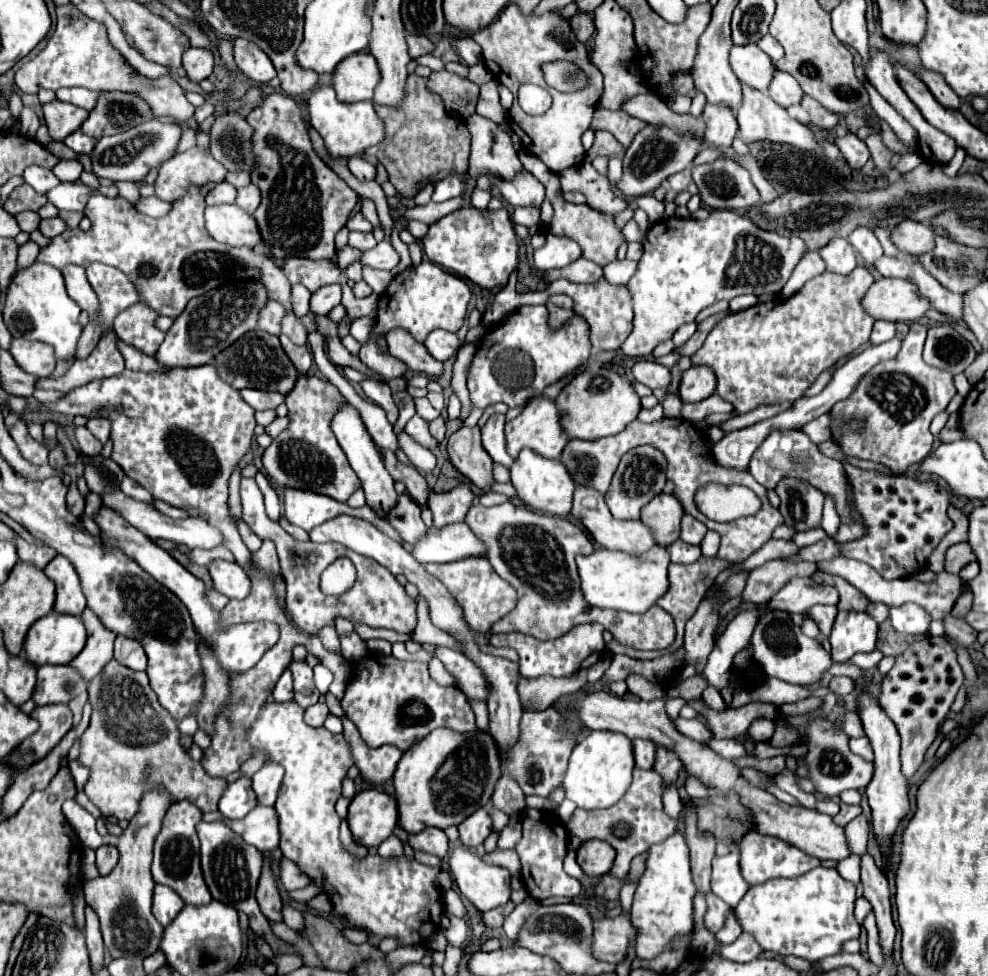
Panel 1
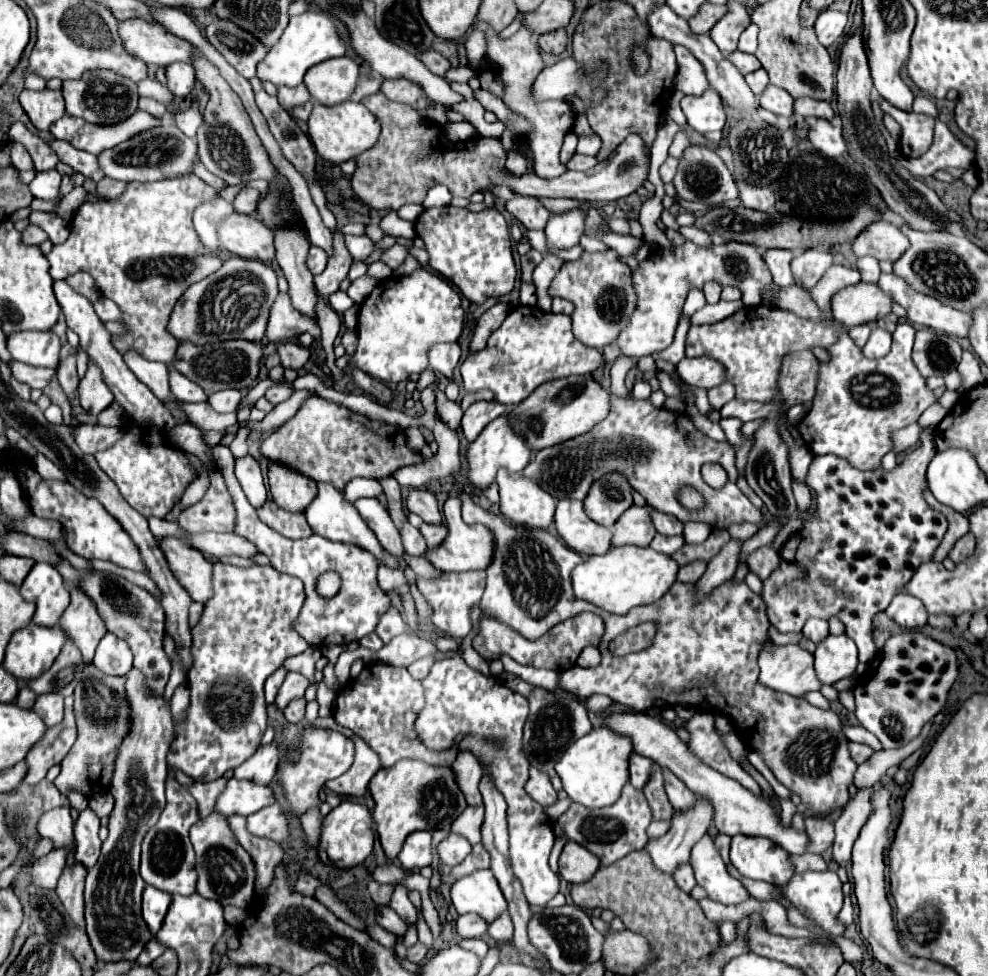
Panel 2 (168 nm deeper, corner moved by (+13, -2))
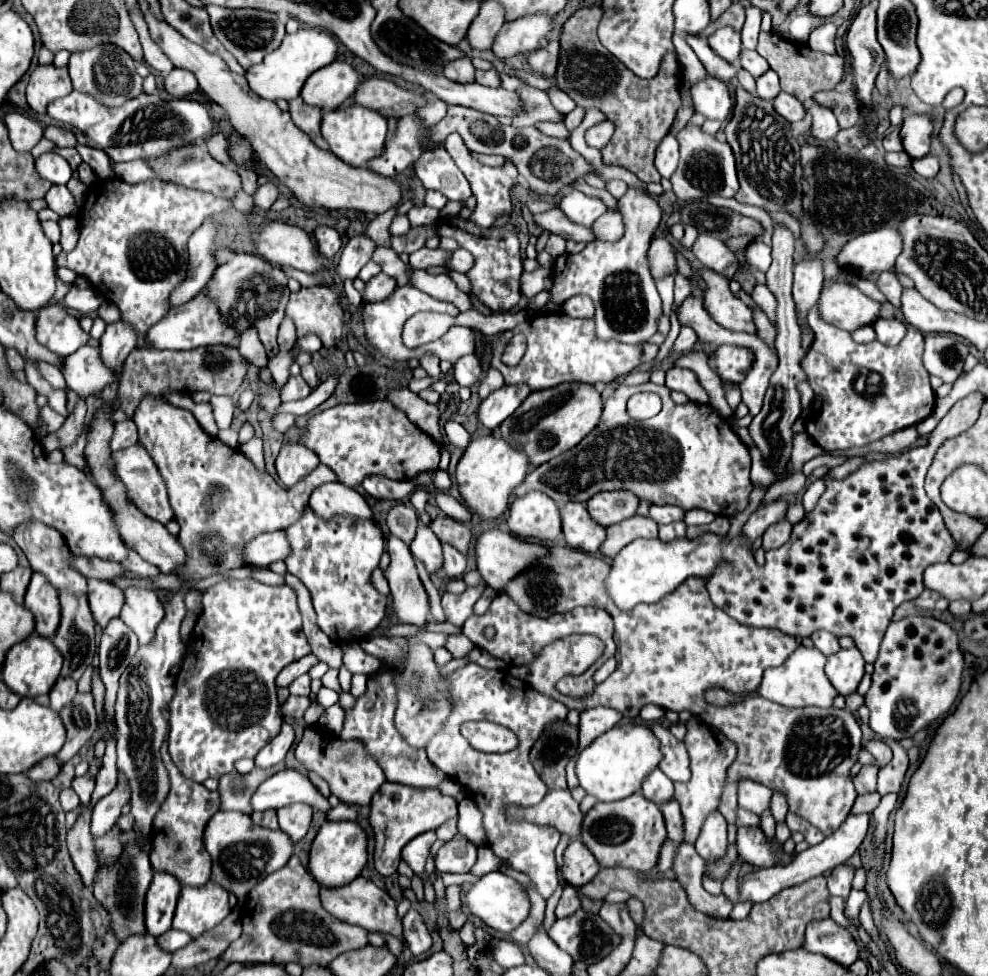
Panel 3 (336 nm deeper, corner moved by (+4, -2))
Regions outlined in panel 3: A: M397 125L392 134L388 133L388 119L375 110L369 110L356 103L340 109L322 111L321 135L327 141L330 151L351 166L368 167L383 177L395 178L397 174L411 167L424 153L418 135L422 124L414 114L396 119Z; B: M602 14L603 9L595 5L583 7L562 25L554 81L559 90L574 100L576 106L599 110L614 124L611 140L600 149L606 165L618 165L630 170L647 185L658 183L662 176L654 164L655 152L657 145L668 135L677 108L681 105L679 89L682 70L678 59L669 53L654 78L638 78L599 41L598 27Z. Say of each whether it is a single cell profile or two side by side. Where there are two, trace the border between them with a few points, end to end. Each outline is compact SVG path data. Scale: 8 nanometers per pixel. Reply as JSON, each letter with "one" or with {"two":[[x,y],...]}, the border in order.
{"A":{"two":[[389,134],[382,152],[374,157],[366,166]]},"B":"one"}

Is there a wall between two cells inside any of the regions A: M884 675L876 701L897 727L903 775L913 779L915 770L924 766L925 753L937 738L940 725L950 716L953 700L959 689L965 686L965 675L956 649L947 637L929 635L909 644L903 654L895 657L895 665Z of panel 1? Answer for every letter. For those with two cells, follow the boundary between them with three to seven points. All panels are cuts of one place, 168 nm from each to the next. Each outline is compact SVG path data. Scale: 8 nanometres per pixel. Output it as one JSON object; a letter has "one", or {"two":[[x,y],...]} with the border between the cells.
{"A":"one"}

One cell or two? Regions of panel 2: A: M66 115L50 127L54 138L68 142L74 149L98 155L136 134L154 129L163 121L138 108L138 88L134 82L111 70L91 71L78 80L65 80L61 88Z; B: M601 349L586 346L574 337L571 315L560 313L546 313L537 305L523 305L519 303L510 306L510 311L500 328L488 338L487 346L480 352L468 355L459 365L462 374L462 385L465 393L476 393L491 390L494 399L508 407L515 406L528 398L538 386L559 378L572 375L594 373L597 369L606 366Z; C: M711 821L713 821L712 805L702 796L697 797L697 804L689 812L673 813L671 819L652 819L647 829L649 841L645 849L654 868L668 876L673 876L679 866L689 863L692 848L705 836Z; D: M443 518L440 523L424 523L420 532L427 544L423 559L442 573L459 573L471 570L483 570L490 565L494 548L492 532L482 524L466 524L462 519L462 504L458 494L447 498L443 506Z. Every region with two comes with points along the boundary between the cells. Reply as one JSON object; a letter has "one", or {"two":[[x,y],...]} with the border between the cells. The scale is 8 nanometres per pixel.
{"A":{"two":[[138,108],[133,114],[122,121],[111,125],[94,124],[82,117],[66,114]]},"B":"one","C":{"two":[[671,819],[669,828],[663,834],[649,839]]},"D":{"two":[[444,520],[447,529],[445,537],[438,545],[427,549]]}}

